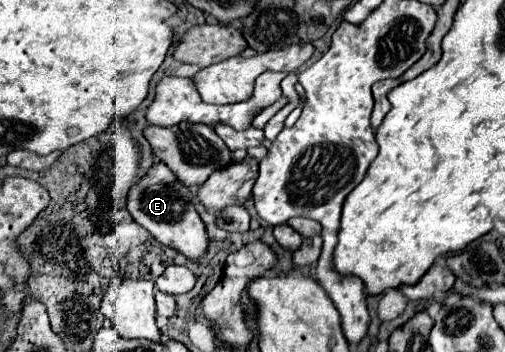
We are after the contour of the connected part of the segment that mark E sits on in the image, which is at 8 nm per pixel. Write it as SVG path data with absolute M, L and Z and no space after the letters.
M162 162L154 164L148 170L148 174L138 184L134 184L130 188L130 192L128 192L128 212L162 246L174 248L190 260L202 260L202 256L206 256L210 238L208 238L208 232L206 232L206 224L202 222L202 218L196 212L194 196L190 194L190 190L184 184L178 182L174 172L166 164L162 164Z

